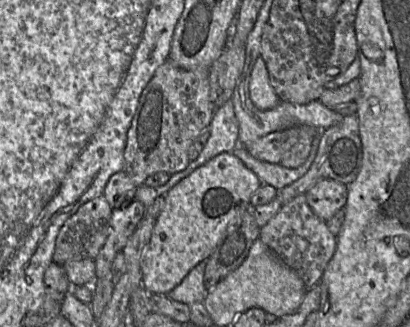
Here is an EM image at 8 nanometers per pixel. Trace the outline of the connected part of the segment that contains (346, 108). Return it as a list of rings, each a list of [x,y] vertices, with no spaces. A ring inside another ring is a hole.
[[[355,78],[334,89],[324,88],[318,100],[343,116],[351,115],[357,112],[360,93],[360,79]]]

